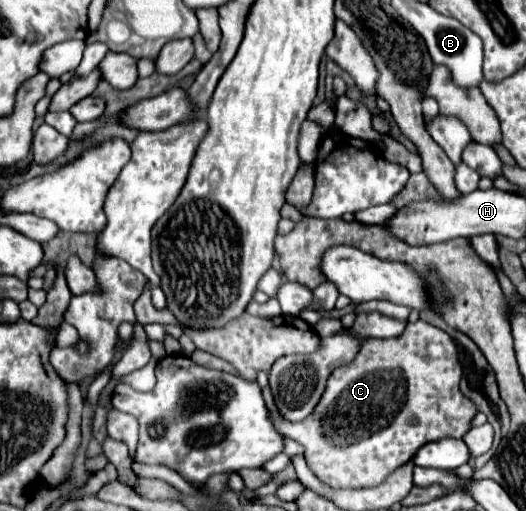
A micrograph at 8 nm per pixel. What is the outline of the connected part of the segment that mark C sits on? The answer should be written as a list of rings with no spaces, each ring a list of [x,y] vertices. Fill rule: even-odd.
[[[424,321],[408,323],[404,333],[394,339],[370,339],[360,347],[358,357],[330,373],[326,391],[314,411],[300,423],[282,425],[280,433],[304,447],[304,457],[312,473],[332,489],[362,489],[380,485],[388,473],[408,463],[416,451],[444,437],[462,437],[470,429],[476,405],[458,389],[462,365],[454,339]]]

